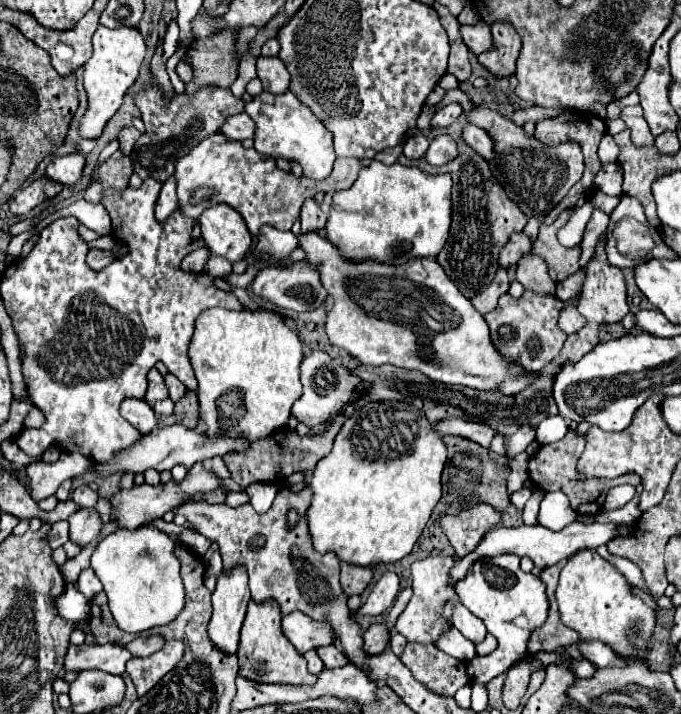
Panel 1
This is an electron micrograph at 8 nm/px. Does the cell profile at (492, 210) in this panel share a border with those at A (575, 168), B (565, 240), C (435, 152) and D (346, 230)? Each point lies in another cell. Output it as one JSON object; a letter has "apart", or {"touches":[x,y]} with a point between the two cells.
{"A":{"touches":[505,191]},"B":"apart","C":{"touches":[439,165]},"D":{"touches":[450,198]}}

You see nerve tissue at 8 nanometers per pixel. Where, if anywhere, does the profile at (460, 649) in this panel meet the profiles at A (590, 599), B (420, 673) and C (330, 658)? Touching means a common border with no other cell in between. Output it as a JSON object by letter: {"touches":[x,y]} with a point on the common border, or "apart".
{"A":"apart","B":{"touches":[450,654]},"C":"apart"}

